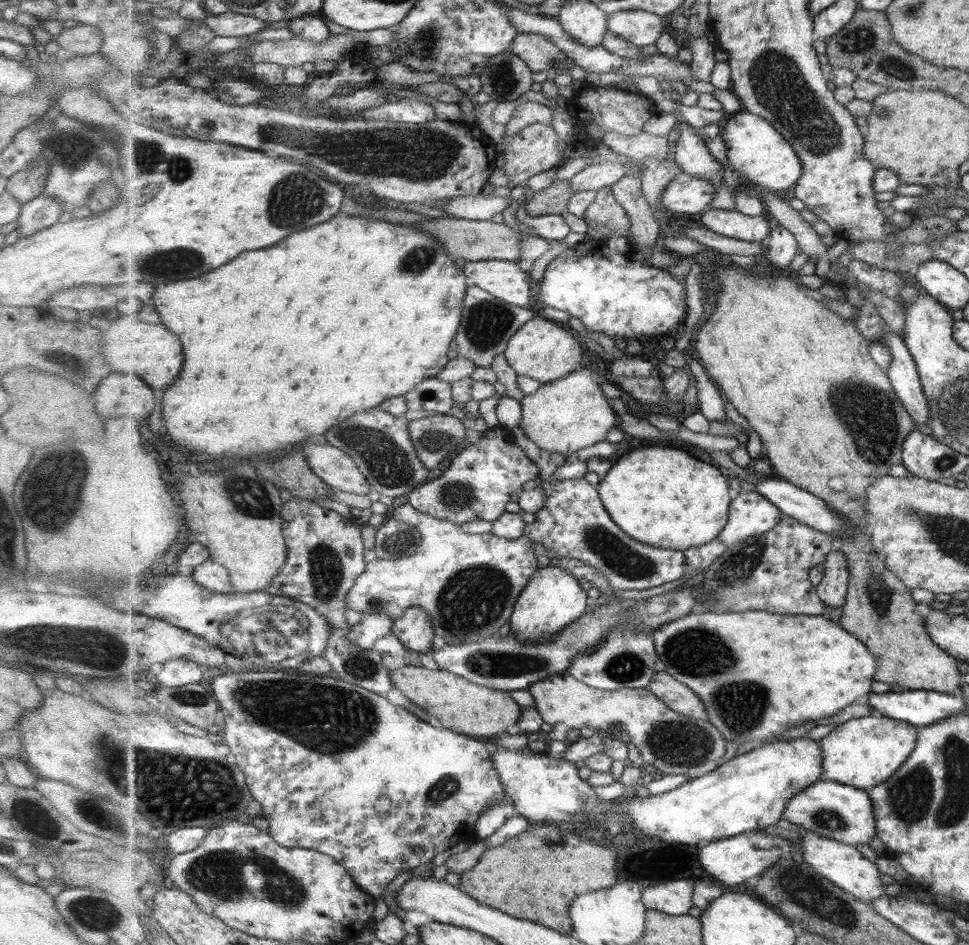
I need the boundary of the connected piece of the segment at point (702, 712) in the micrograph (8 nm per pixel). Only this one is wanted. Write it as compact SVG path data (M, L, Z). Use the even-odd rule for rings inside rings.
M657 672L647 688L677 712L709 721L709 713L701 697L669 672Z

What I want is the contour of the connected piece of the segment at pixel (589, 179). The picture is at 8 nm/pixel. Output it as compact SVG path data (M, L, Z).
M605 161L583 168L571 178L570 190L573 193L580 191L599 191L617 184L627 176L626 168L617 161Z

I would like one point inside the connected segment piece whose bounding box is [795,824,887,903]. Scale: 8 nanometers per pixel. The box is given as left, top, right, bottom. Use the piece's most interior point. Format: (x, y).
(844, 865)

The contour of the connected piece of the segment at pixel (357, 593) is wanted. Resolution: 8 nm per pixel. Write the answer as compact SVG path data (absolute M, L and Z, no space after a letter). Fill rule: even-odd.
M405 503L390 509L387 517L415 526L423 536L413 556L397 560L376 558L369 561L366 571L357 578L355 586L347 593L347 604L362 614L387 612L393 619L407 614L407 608L421 607L431 615L436 639L442 644L461 644L479 641L497 635L503 624L510 622L519 596L539 572L537 554L533 552L533 541L527 536L509 540L492 533L473 535L463 530L453 520L441 520L421 512L414 505Z

